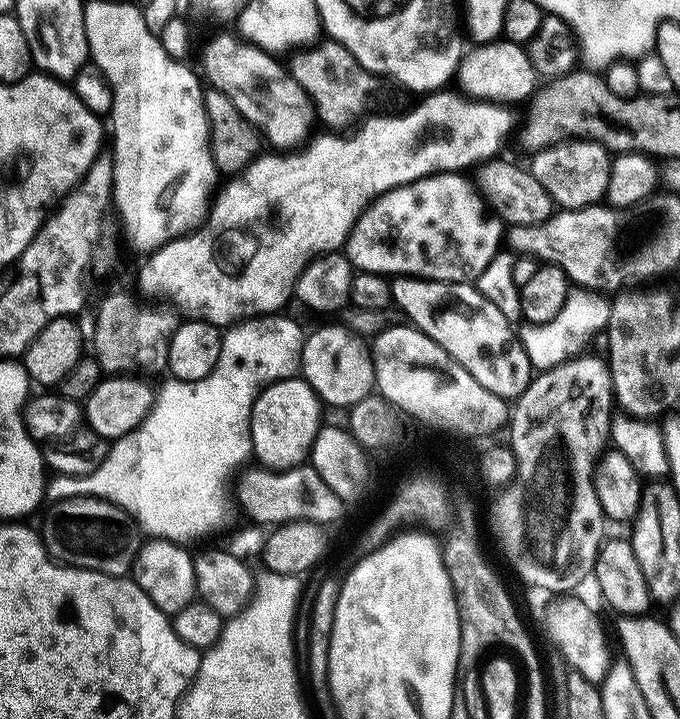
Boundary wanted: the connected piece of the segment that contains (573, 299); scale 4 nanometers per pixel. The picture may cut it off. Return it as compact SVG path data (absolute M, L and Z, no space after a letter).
M579 286L571 289L568 297L563 297L558 307L558 318L550 318L539 330L524 322L519 325L518 335L526 354L530 358L533 369L543 370L552 368L556 364L563 364L565 360L573 359L585 351L592 336L603 333L610 322L611 303L609 297L604 297L599 291Z

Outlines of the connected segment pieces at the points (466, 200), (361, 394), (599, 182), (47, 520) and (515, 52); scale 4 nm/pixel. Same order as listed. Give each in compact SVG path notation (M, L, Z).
M444 172L425 176L414 183L384 192L365 208L348 235L344 255L355 271L383 276L415 276L417 279L450 281L452 284L473 283L499 252L504 224L499 217L486 219L483 197L461 173Z
M332 322L310 332L303 344L300 374L325 405L351 408L375 389L376 367L363 339L339 323Z
M569 138L539 149L533 156L536 157L530 163L532 176L538 178L546 194L550 194L553 205L564 210L591 208L607 197L613 157L603 144L597 144L594 140Z
M74 496L71 500L55 501L51 507L44 516L42 539L53 560L70 568L85 568L107 576L128 576L131 573L138 551L131 516L97 496Z
M497 38L491 44L465 51L464 61L460 63L459 80L459 87L469 97L505 106L512 106L515 100L527 101L538 87L538 77L527 51L519 43L505 38Z

